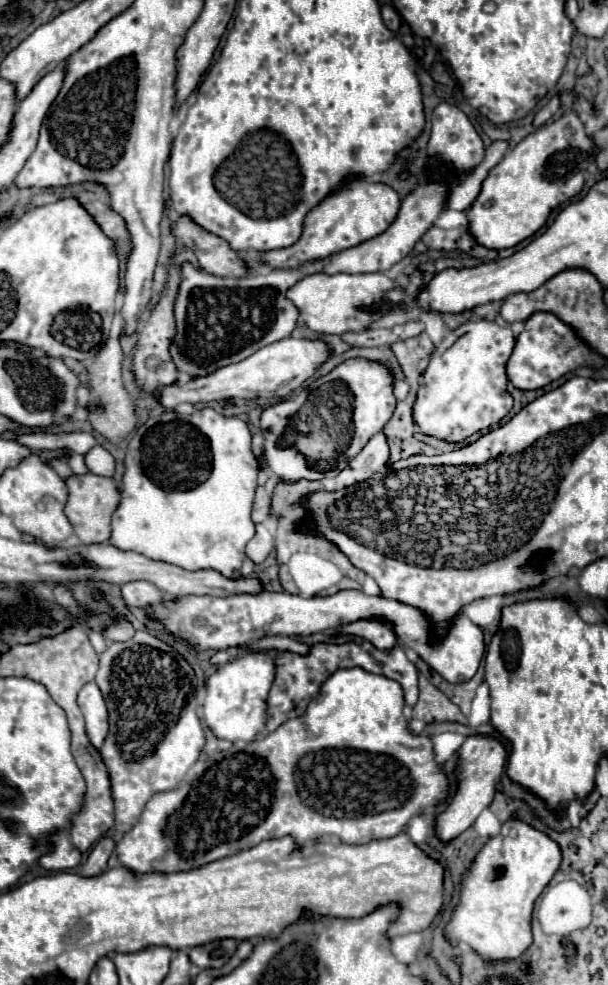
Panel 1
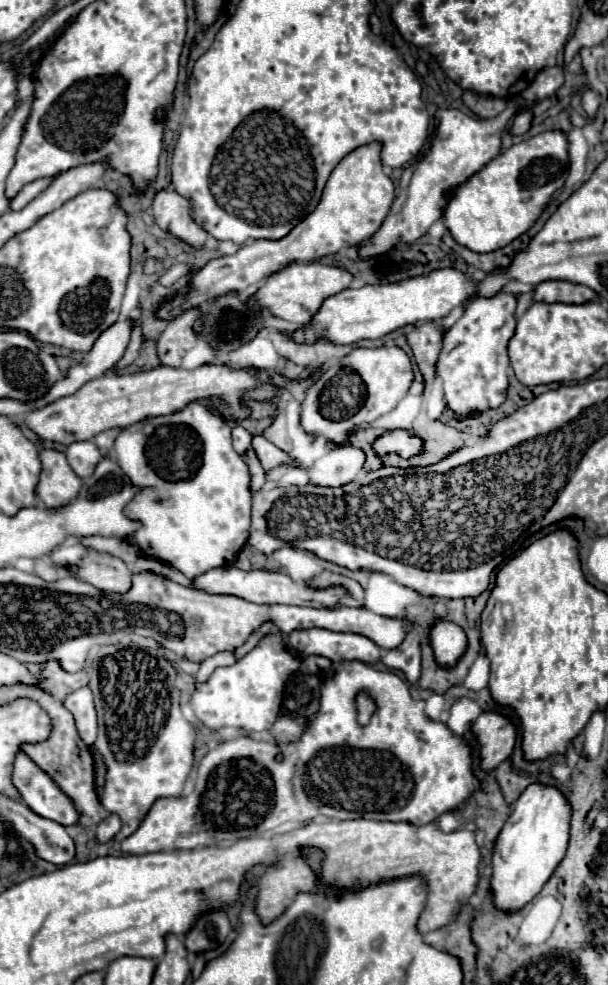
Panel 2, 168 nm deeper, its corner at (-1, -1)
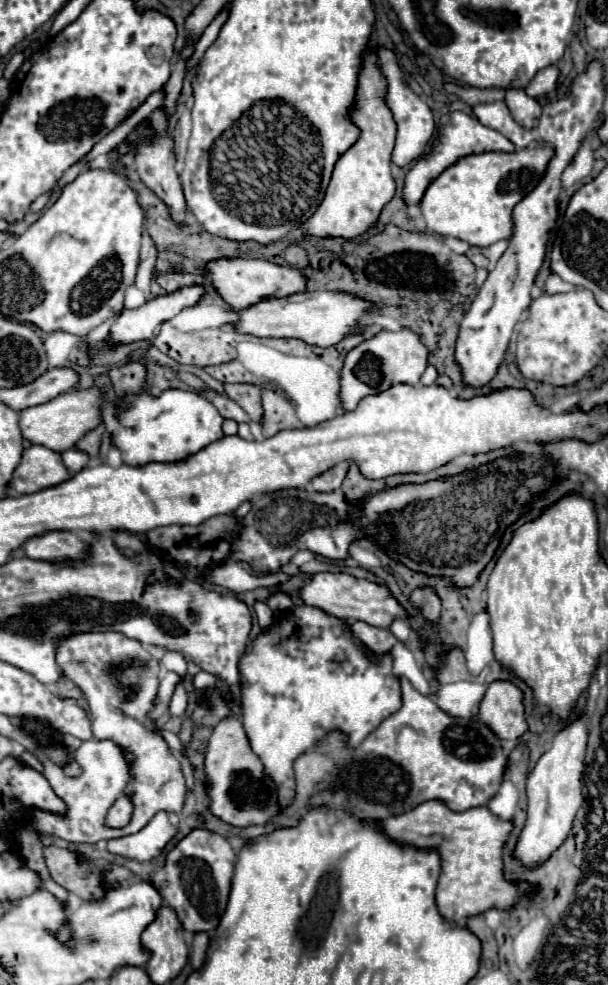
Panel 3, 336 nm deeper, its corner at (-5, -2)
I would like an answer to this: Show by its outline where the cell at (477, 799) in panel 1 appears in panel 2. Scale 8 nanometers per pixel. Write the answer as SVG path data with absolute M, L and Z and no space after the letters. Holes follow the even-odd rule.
M492 710L482 712L472 724L472 732L482 748L480 754L482 754L482 768L484 770L496 768L514 750L516 726L504 714L498 714Z

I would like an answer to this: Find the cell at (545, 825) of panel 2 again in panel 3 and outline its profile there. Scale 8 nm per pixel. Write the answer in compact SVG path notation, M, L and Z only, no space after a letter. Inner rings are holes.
M572 721L568 727L556 733L554 745L548 753L540 757L534 771L528 775L526 783L526 823L518 835L514 857L528 869L534 869L548 861L552 853L566 841L572 821L584 803L582 797L582 771L584 771L584 751L586 751L586 721Z

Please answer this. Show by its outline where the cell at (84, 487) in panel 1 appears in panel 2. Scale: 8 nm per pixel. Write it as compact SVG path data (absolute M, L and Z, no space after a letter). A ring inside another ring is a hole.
M40 448L42 472L36 486L36 498L48 508L56 508L56 504L68 504L76 492L80 492L82 480L70 468L64 452Z

